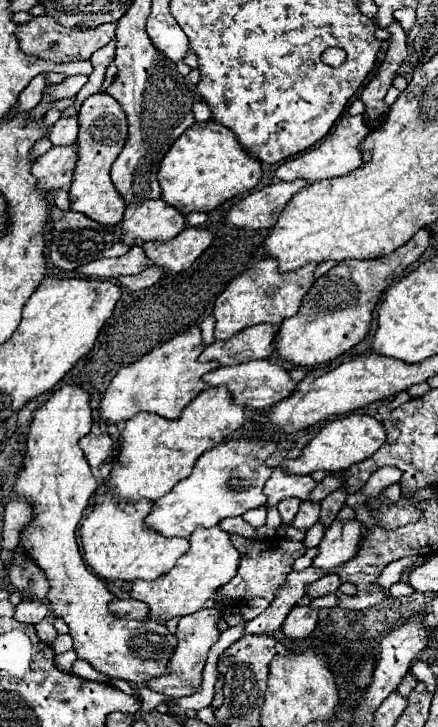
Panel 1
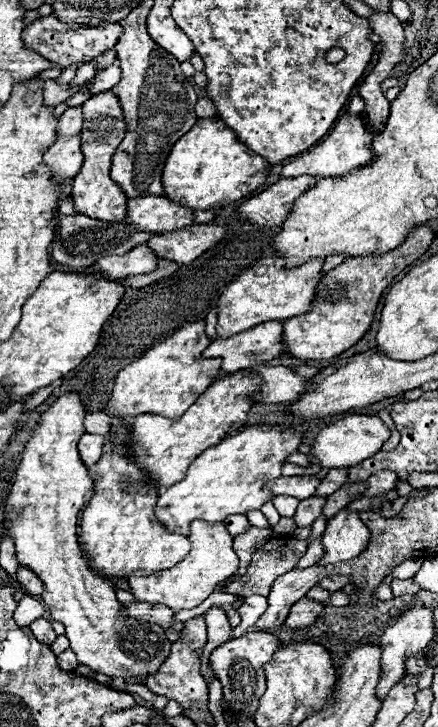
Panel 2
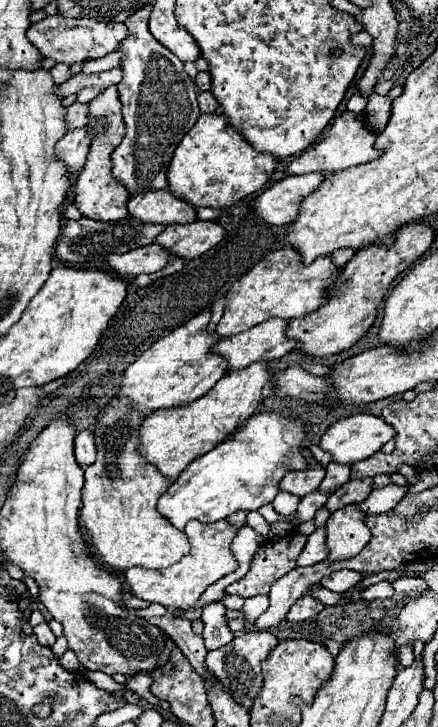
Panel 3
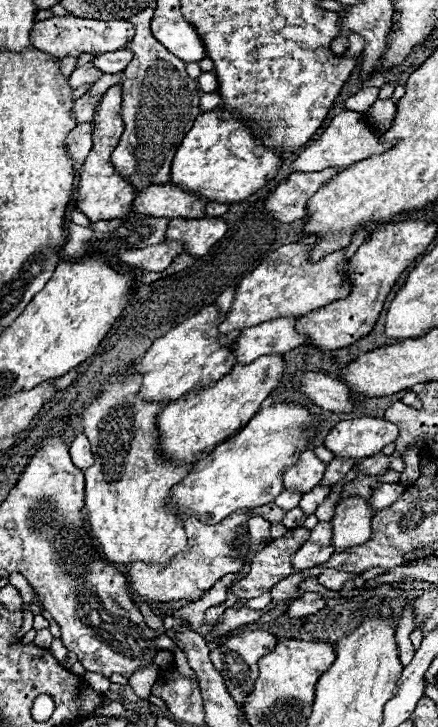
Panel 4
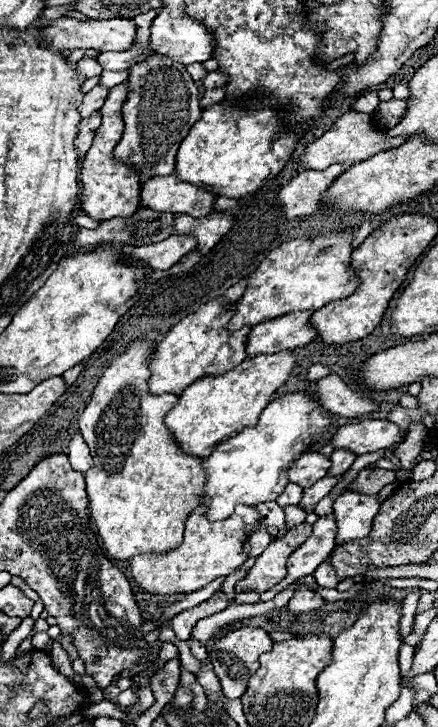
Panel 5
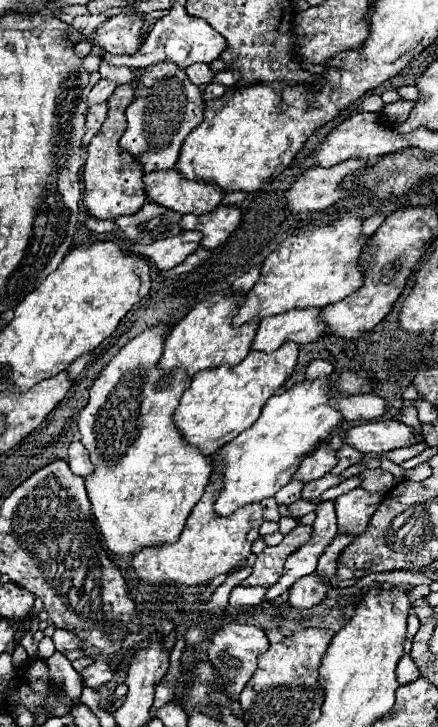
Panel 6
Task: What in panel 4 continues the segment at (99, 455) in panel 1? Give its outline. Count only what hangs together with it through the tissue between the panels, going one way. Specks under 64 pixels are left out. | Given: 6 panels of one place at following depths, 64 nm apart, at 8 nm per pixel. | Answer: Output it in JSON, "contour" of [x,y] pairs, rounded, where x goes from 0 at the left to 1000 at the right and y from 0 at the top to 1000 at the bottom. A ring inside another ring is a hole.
{"contour":[[[178,597],[160,608],[160,627],[164,627],[169,641],[183,644],[183,646],[196,646],[215,638],[215,630],[210,630],[210,622],[205,622],[205,608],[192,597]]]}

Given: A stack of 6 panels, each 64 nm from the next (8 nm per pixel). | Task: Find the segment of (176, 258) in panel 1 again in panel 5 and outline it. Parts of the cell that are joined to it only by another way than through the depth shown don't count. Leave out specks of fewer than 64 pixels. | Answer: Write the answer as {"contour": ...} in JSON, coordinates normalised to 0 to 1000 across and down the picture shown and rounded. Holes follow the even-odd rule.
{"contour":[[[484,292],[479,297],[466,300],[406,297],[397,308],[402,308],[402,322],[447,325],[452,330],[447,344],[470,349],[534,314],[534,297],[521,292]]]}

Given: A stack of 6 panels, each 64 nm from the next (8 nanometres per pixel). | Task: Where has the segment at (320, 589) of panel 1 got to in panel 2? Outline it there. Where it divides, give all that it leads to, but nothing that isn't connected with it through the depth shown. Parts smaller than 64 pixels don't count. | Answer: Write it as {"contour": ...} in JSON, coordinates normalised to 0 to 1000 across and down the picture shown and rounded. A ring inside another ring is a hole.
{"contour":[[[760,791],[753,794],[740,795],[735,801],[731,801],[731,806],[740,809],[740,812],[753,812],[753,814],[767,814],[788,807],[795,802],[799,802],[797,796],[785,791]]]}

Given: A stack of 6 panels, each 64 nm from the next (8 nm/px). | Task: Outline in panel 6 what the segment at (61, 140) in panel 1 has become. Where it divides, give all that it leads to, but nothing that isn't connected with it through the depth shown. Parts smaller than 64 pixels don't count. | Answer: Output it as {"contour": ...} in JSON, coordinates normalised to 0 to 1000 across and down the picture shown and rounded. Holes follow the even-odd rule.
{"contour":[[[228,110],[224,116],[215,116],[215,121],[205,124],[201,129],[201,138],[205,138],[205,146],[210,143],[228,143],[228,140],[242,140],[247,132],[269,121],[269,116],[260,113],[247,113],[247,110]]]}

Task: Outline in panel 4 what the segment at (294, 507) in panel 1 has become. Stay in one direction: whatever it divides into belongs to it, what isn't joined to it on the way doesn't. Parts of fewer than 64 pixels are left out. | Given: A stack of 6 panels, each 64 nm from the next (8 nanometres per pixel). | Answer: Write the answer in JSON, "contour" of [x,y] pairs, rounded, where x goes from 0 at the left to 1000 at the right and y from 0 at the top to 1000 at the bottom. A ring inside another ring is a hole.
{"contour":[[[653,671],[653,674],[644,677],[644,682],[635,682],[635,688],[626,688],[626,691],[630,691],[630,696],[639,696],[639,699],[648,699],[648,702],[662,702],[662,699],[676,699],[676,696],[680,696],[685,685],[689,685],[689,680],[685,680],[680,674]]]}

